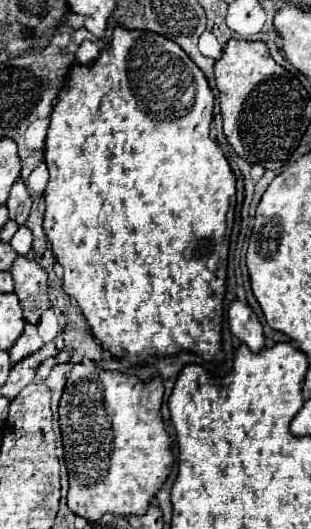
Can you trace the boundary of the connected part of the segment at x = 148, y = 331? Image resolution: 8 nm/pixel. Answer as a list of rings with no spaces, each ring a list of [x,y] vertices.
[[[123,29],[113,31],[113,39],[105,51],[91,65],[73,63],[67,75],[67,83],[61,89],[57,103],[51,113],[51,123],[45,139],[43,161],[49,169],[49,183],[43,193],[47,203],[43,229],[51,243],[57,263],[63,267],[63,289],[77,301],[83,311],[93,337],[101,341],[101,347],[117,357],[147,357],[147,355],[175,355],[183,349],[201,355],[211,361],[221,349],[221,325],[223,325],[223,295],[227,279],[227,253],[229,245],[223,245],[227,229],[227,209],[231,197],[235,197],[235,177],[233,171],[217,145],[209,135],[209,125],[213,119],[213,93],[201,69],[189,59],[189,55],[171,39],[155,35],[153,31]]]

